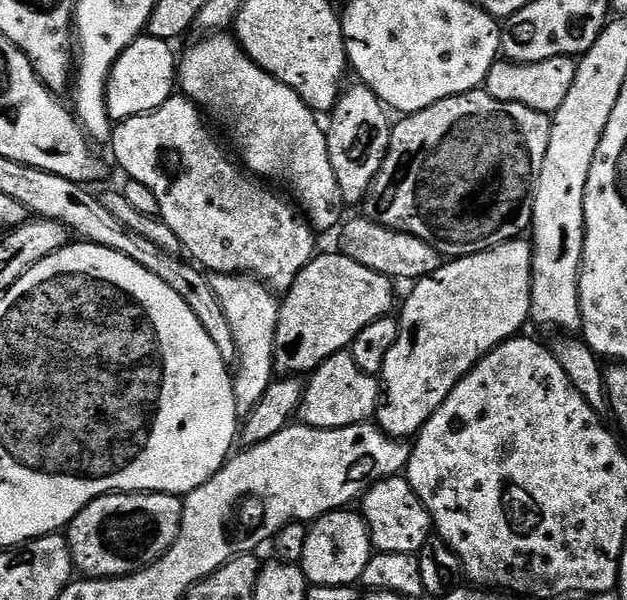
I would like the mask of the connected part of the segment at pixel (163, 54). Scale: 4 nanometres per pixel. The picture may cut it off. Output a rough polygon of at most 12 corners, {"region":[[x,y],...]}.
{"region":[[141,36],[110,72],[113,123],[157,110],[178,86],[172,42]]}

